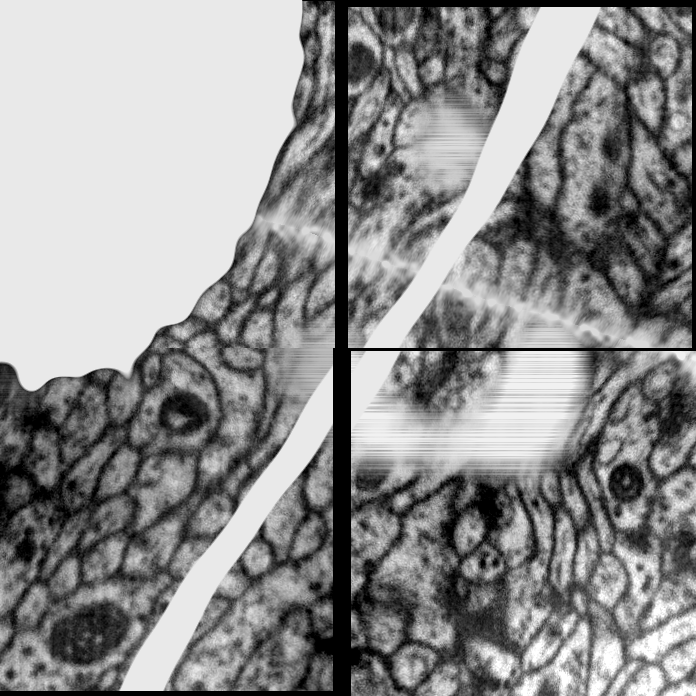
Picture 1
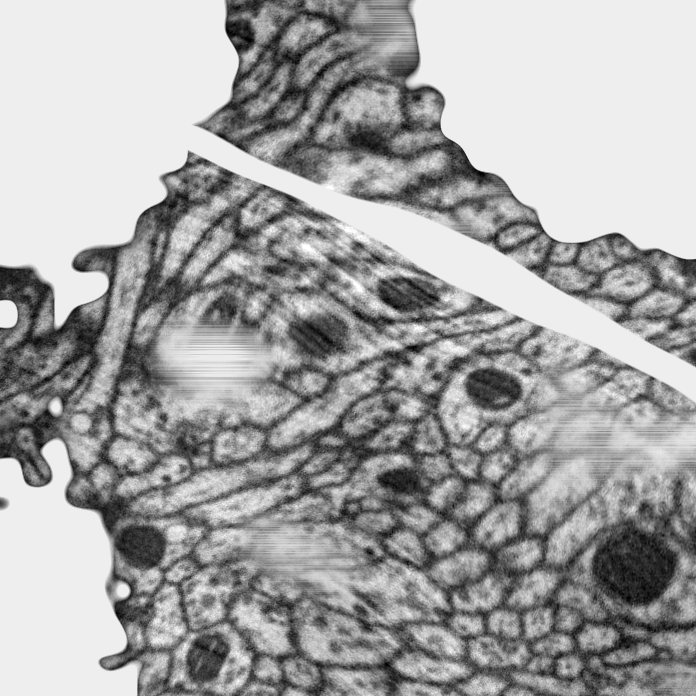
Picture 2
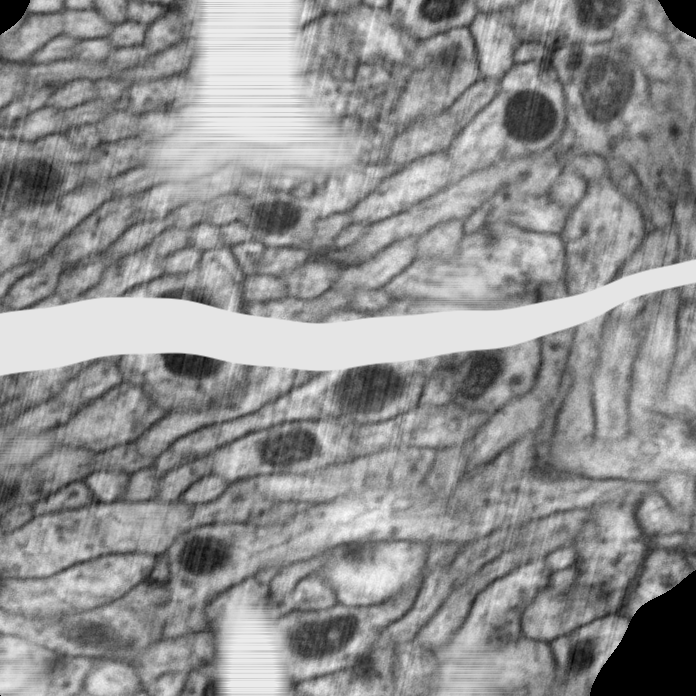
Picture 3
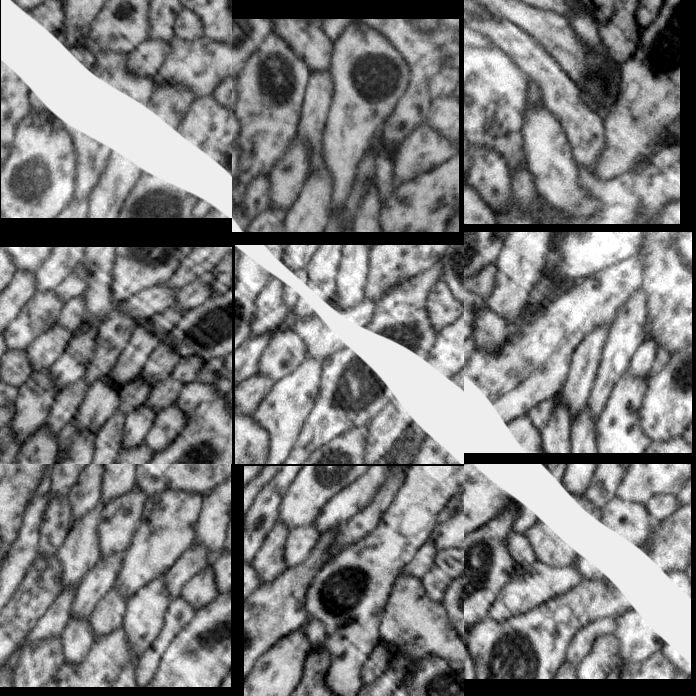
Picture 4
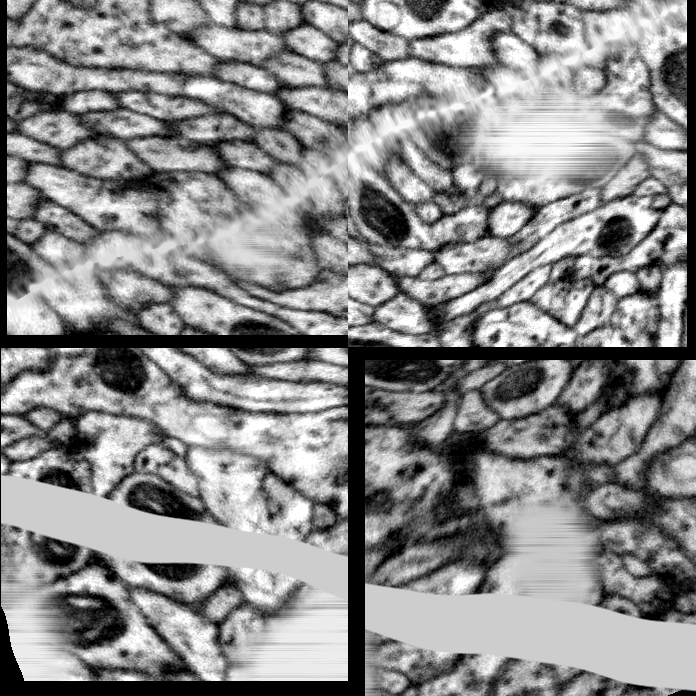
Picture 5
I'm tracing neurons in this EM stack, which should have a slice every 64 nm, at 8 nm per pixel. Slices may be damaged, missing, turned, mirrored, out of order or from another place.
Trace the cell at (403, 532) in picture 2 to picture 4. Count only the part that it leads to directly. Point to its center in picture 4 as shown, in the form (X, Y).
(155, 300)

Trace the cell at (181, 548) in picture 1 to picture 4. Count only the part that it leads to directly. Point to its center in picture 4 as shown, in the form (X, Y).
(202, 591)

